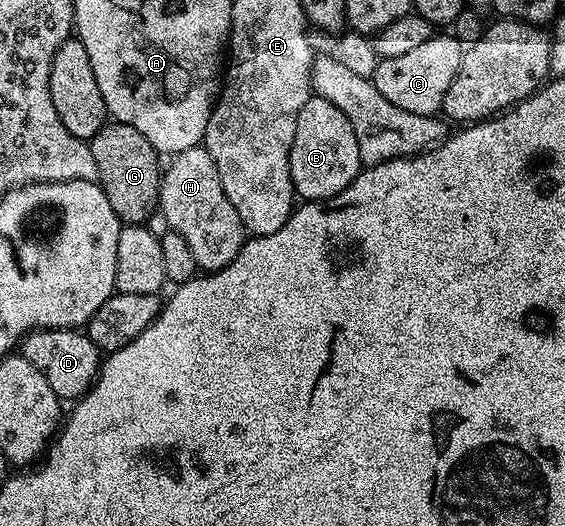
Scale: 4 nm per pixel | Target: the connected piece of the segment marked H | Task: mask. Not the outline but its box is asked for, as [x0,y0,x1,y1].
[159,146,246,273]

